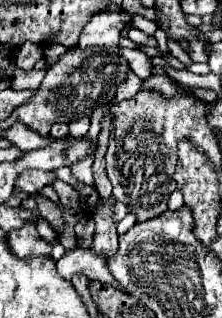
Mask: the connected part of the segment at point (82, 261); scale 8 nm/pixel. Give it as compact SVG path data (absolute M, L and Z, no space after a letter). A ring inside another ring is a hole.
M74 249L66 254L58 263L58 273L64 279L70 279L74 273L84 273L88 279L98 279L104 283L118 287L119 283L108 273L108 265L102 257L96 257L92 251Z

